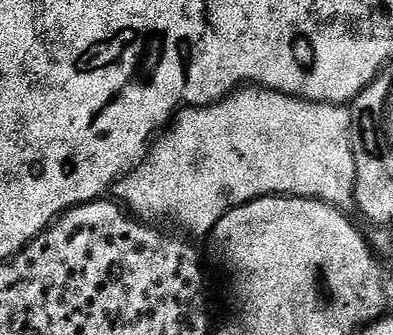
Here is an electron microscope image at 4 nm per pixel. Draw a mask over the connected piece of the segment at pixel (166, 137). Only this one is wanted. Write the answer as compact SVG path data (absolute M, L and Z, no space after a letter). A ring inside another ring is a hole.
M245 86L237 88L231 96L221 100L219 104L207 104L205 108L181 108L176 113L171 124L156 137L149 147L148 156L127 176L120 177L114 185L115 199L131 215L144 222L160 222L156 220L173 220L185 228L185 233L193 237L207 237L216 224L231 208L237 208L243 204L249 204L251 200L257 200L263 196L279 194L281 196L305 196L307 200L322 200L341 210L351 209L354 204L356 191L356 163L354 162L354 146L352 145L352 121L354 117L345 105L342 104L319 104L309 100L300 100L296 96L287 96L281 92L275 92L269 88L257 88Z

